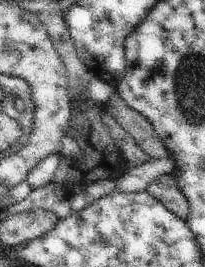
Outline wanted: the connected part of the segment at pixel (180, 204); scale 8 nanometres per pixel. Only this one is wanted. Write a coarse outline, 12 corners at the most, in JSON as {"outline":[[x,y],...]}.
{"outline":[[172,173],[154,180],[147,192],[188,220],[188,198]]}

